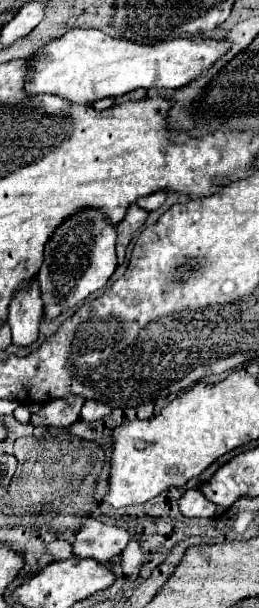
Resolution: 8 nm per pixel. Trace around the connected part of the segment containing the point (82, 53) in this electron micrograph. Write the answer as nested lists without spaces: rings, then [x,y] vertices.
[[[72,29],[32,57],[26,93],[52,93],[74,103],[94,103],[104,97],[124,95],[138,87],[180,89],[204,75],[230,49],[232,43],[222,39],[182,37],[166,43],[144,45],[130,39],[110,37],[98,29]]]

